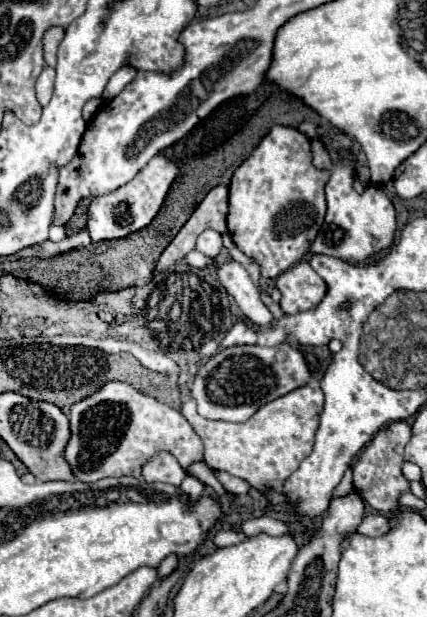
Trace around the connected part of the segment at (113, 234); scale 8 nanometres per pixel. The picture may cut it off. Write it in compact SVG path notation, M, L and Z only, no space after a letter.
M156 154L134 176L134 180L130 180L128 184L120 186L118 190L110 192L110 194L92 198L86 224L86 228L90 232L90 238L94 242L98 242L98 240L110 240L110 238L124 238L124 236L128 236L132 232L138 232L138 230L146 228L154 220L154 216L158 214L158 210L162 208L172 182L180 174L180 168L182 168L180 160L170 160L164 154Z

